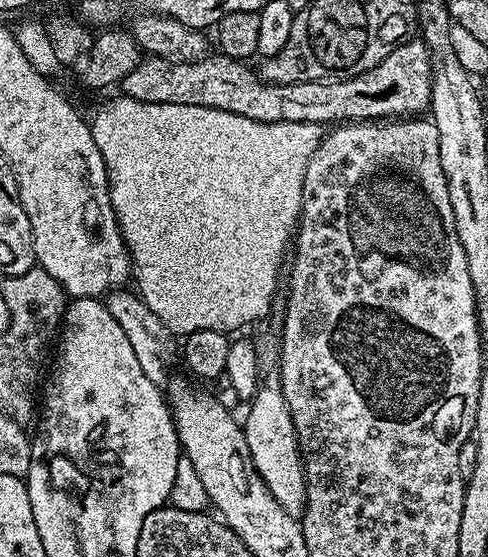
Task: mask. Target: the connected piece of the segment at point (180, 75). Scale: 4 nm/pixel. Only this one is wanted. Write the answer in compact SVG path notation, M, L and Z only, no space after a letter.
M409 39L404 44L399 45L394 51L390 51L390 55L386 55L386 59L382 59L378 65L370 65L366 71L362 71L353 77L347 77L345 81L307 81L306 83L290 83L289 85L275 85L261 78L259 72L255 68L251 69L251 64L245 63L243 60L226 57L223 55L205 55L196 61L168 61L166 58L145 56L138 63L138 67L134 67L134 71L130 71L130 75L126 75L122 82L123 96L133 97L135 101L145 101L146 103L178 103L179 105L193 105L194 107L210 107L218 111L230 111L234 115L242 115L246 119L254 119L262 123L278 123L279 121L289 121L290 123L314 123L321 127L331 126L333 123L368 123L373 119L400 119L405 115L420 115L420 113L429 108L432 104L432 55L428 52L428 46L420 39Z

